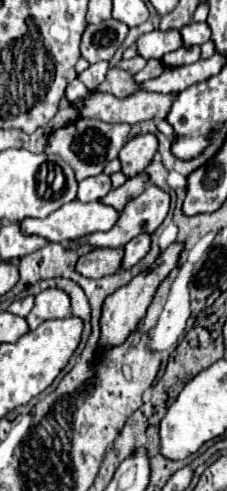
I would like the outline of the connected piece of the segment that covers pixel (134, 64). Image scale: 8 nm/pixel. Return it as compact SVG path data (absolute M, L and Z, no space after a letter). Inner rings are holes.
M138 55L138 57L134 57L134 59L122 59L118 67L124 69L124 71L130 71L130 73L138 73L138 71L144 69L144 65L146 65L146 59Z

